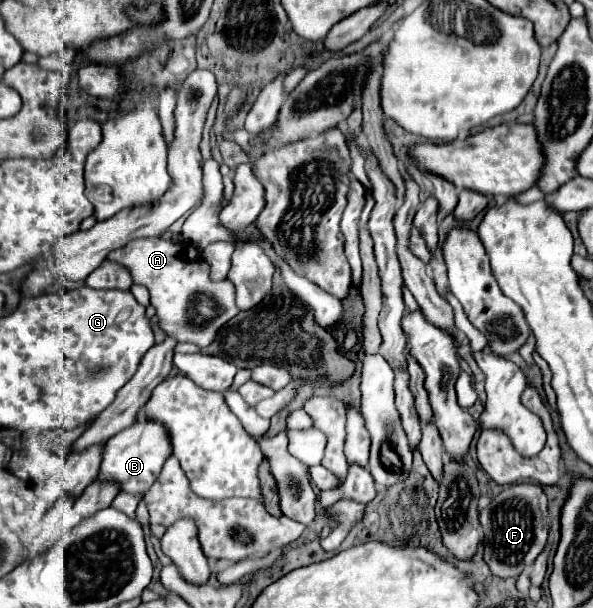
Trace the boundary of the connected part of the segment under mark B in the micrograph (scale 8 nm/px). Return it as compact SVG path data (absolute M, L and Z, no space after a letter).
M151 418L137 420L131 426L127 426L127 430L121 430L119 434L115 434L115 438L107 440L99 478L117 480L121 484L121 490L145 494L147 486L151 486L151 482L155 482L155 478L159 476L163 462L173 454L171 448L171 436L161 422Z

